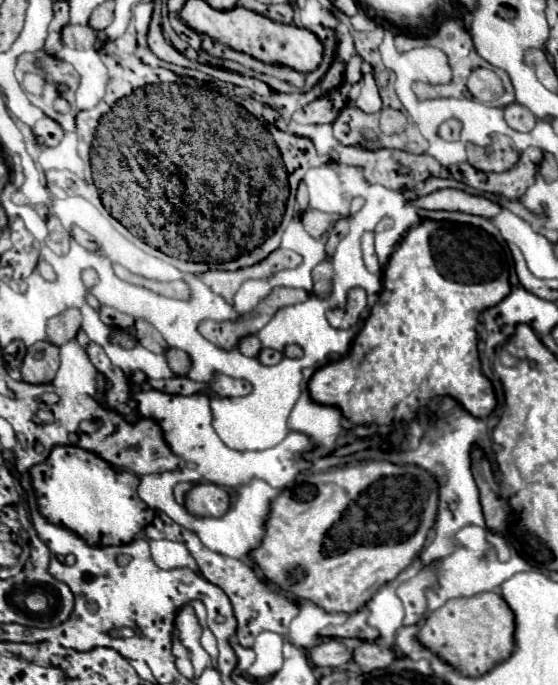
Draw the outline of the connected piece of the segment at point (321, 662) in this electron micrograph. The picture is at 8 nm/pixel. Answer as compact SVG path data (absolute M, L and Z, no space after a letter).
M330 639L308 649L308 655L310 661L318 667L340 667L352 661L352 651L338 639Z

